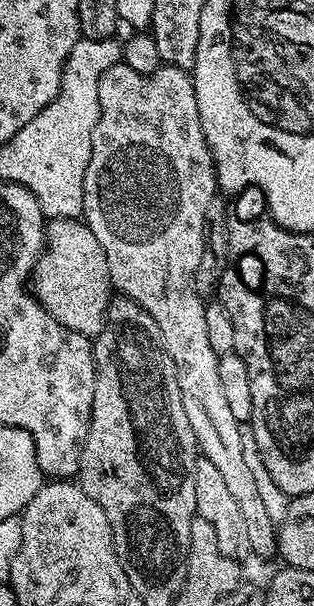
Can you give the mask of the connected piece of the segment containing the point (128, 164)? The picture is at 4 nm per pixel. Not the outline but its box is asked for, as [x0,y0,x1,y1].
[82,63,278,557]

